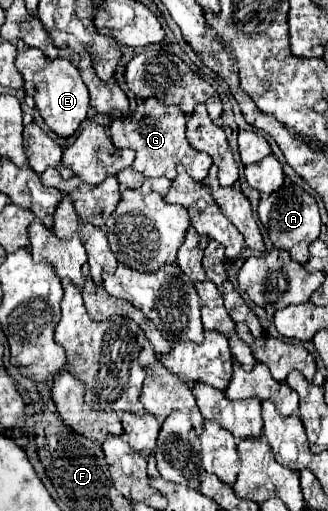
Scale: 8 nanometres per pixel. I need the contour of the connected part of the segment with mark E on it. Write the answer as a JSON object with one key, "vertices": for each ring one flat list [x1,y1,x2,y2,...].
{"vertices":[[18,42,16,46,18,46,16,68,22,74,24,90,28,96,34,98,40,116,50,126,50,130,56,132,58,136,62,138,74,136,80,124,86,120,86,114,90,110,88,90,80,78,78,68,72,62,62,60,62,58,50,62,38,48,28,48,24,42]]}

